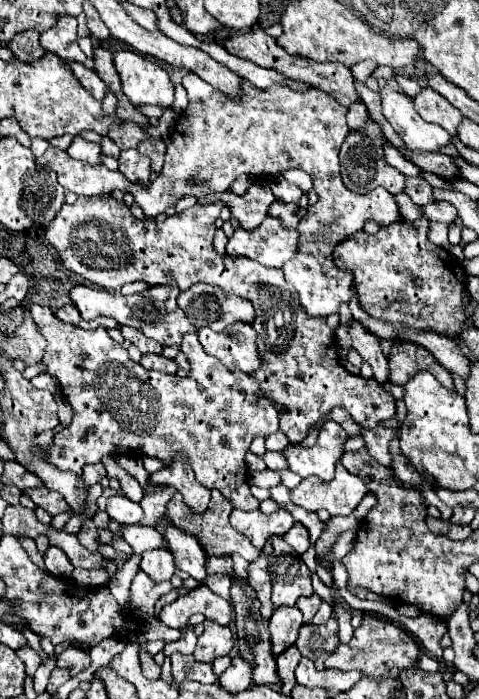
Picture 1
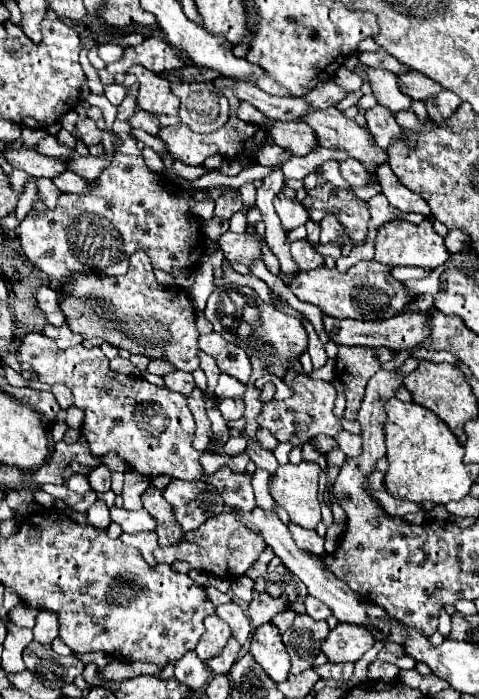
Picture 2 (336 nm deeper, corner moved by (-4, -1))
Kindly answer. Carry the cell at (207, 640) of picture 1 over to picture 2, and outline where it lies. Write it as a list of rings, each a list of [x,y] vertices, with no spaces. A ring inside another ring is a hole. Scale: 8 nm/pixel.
[[[217,615],[205,617],[205,633],[201,635],[201,639],[199,639],[197,647],[195,647],[195,653],[203,661],[219,655],[221,649],[227,645],[229,635],[231,635],[231,629],[223,619],[219,619]]]

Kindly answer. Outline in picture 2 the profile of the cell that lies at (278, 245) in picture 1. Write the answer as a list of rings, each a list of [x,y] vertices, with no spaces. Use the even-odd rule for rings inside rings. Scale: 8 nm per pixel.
[[[227,231],[217,239],[217,245],[219,245],[219,249],[223,249],[227,261],[231,261],[231,263],[237,261],[247,267],[251,267],[255,257],[261,257],[261,243],[263,243],[263,239],[259,235],[255,235],[255,237],[249,233],[239,235],[233,231]]]

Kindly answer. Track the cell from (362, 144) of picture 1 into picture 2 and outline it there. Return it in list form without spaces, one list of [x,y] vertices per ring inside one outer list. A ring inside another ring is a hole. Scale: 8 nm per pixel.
[[[325,183],[323,187],[315,187],[307,193],[303,199],[303,207],[309,211],[311,221],[319,223],[323,215],[337,215],[349,231],[353,231],[351,245],[359,245],[367,237],[367,223],[369,223],[369,211],[367,203],[357,199],[349,191],[333,191],[331,183]]]

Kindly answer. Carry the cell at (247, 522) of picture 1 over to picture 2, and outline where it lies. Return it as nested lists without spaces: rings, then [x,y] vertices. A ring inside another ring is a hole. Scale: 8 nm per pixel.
[[[223,511],[221,515],[201,525],[197,531],[185,533],[181,543],[169,547],[157,547],[153,557],[157,559],[157,563],[173,563],[175,559],[183,559],[189,561],[193,569],[207,571],[209,575],[217,575],[217,577],[221,575],[221,563],[223,563],[223,575],[239,577],[247,573],[247,569],[259,559],[263,549],[265,549],[265,541],[261,539],[261,535],[253,535],[253,531],[237,523],[237,515],[229,515],[229,511]]]

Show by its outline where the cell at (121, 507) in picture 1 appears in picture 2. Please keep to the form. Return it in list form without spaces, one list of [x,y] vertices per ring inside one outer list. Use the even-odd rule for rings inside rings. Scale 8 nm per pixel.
[[[97,499],[89,509],[87,509],[87,523],[91,527],[97,527],[97,529],[105,529],[109,527],[111,519],[109,519],[109,509],[105,505],[103,499]]]

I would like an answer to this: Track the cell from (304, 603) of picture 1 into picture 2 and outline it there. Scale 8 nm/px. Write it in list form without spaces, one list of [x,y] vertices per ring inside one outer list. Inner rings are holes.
[[[281,611],[279,615],[275,615],[275,617],[271,619],[271,623],[279,629],[279,633],[285,633],[287,627],[293,625],[293,619],[295,619],[295,617],[297,617],[295,611]]]

